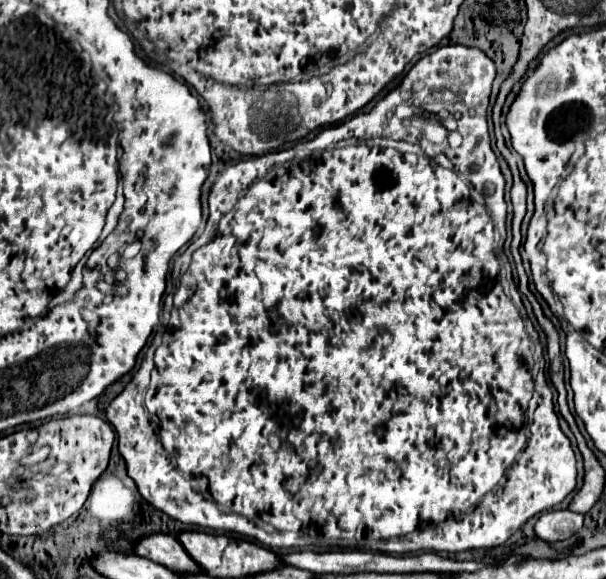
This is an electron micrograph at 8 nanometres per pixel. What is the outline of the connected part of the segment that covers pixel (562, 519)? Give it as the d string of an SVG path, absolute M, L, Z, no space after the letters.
M552 510L544 512L538 518L538 522L534 524L534 534L544 542L566 540L572 534L576 534L576 530L580 530L582 522L584 522L582 514L570 510Z

